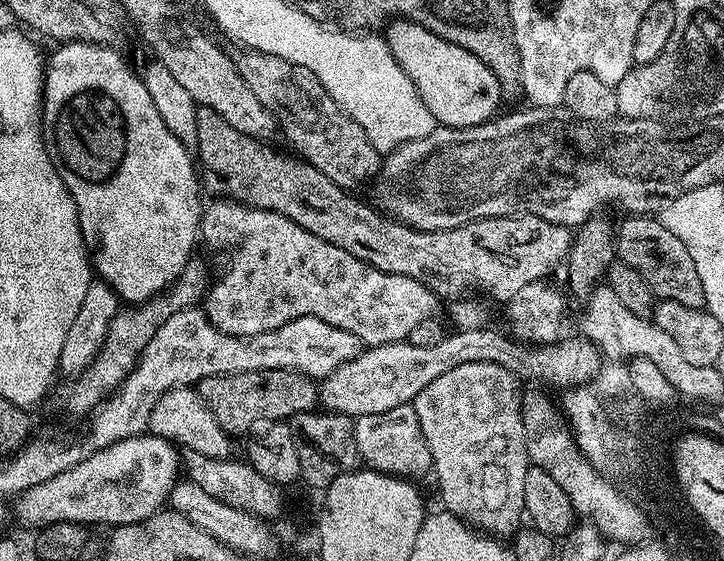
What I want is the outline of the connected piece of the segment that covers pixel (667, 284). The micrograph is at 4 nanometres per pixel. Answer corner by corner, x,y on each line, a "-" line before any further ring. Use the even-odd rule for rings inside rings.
632,214
624,219
628,220
618,224
614,232
619,263
638,270
650,286
653,297
673,300
687,308
703,309
702,278
698,278
698,270
694,270
694,262
682,242
678,242
678,238
674,238
659,219
644,214

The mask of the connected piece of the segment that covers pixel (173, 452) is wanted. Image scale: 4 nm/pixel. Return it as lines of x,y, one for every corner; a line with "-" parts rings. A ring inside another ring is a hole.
144,433
134,438
119,440
105,448
97,448
83,460
67,468
62,474
41,484
35,484
14,501
14,520
31,530
39,530
56,522
74,522
85,526
108,524
109,527
141,524
161,511
178,483
176,470
180,468
180,454
171,441

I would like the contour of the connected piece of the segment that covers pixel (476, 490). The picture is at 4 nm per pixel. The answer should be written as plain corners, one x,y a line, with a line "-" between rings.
466,362
465,365
454,366
452,370
435,378
414,401
414,407
418,414
418,422
422,434
426,438
426,446
432,455
432,468
436,472
436,480
440,483
440,496
444,499
443,507
447,511
453,512
459,520
464,520
473,528
493,537
493,538
512,538
521,527
522,517
525,515
524,495
526,494
526,474
530,467
528,459
528,432
524,428
524,410
522,407
522,399
520,400
520,384
517,373
502,365
494,362

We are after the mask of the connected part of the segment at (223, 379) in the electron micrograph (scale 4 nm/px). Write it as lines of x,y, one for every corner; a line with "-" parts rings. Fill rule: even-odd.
258,370
233,376
211,376
200,381
200,396
218,418
218,426
229,434
248,432
255,424
288,422
303,412
313,411
321,403
320,390
313,377
290,370

